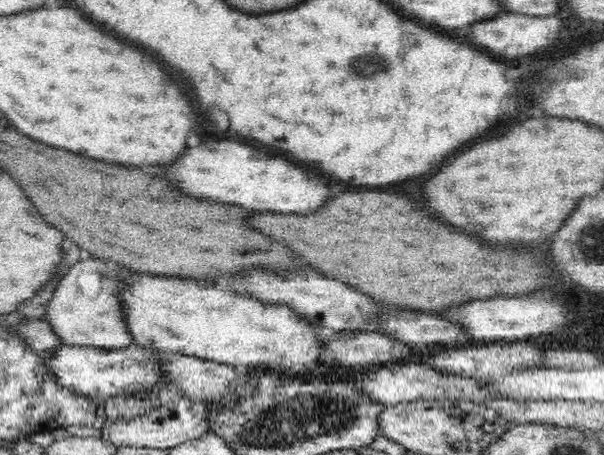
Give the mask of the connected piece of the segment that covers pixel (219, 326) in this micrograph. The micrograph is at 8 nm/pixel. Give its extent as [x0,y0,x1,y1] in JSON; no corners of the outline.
[121,271,321,372]

